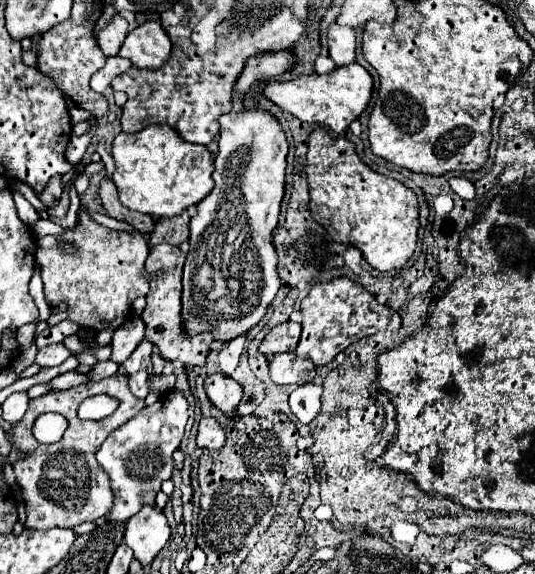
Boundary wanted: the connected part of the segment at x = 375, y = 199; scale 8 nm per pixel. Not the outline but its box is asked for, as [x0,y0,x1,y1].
[307,127,419,273]

